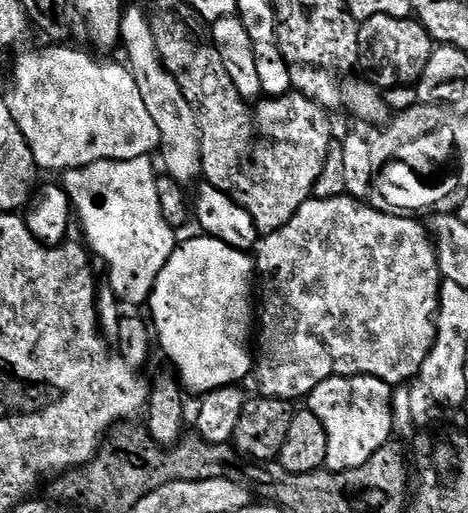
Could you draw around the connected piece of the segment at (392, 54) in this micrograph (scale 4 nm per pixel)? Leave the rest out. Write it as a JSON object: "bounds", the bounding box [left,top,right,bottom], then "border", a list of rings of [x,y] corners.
{"bounds":[358,16,434,88],"border":[[[375,16],[360,24],[358,50],[360,51],[359,71],[365,72],[367,79],[377,88],[393,88],[403,84],[415,85],[420,79],[426,62],[434,47],[432,35],[415,18],[403,20],[389,16]]]}

